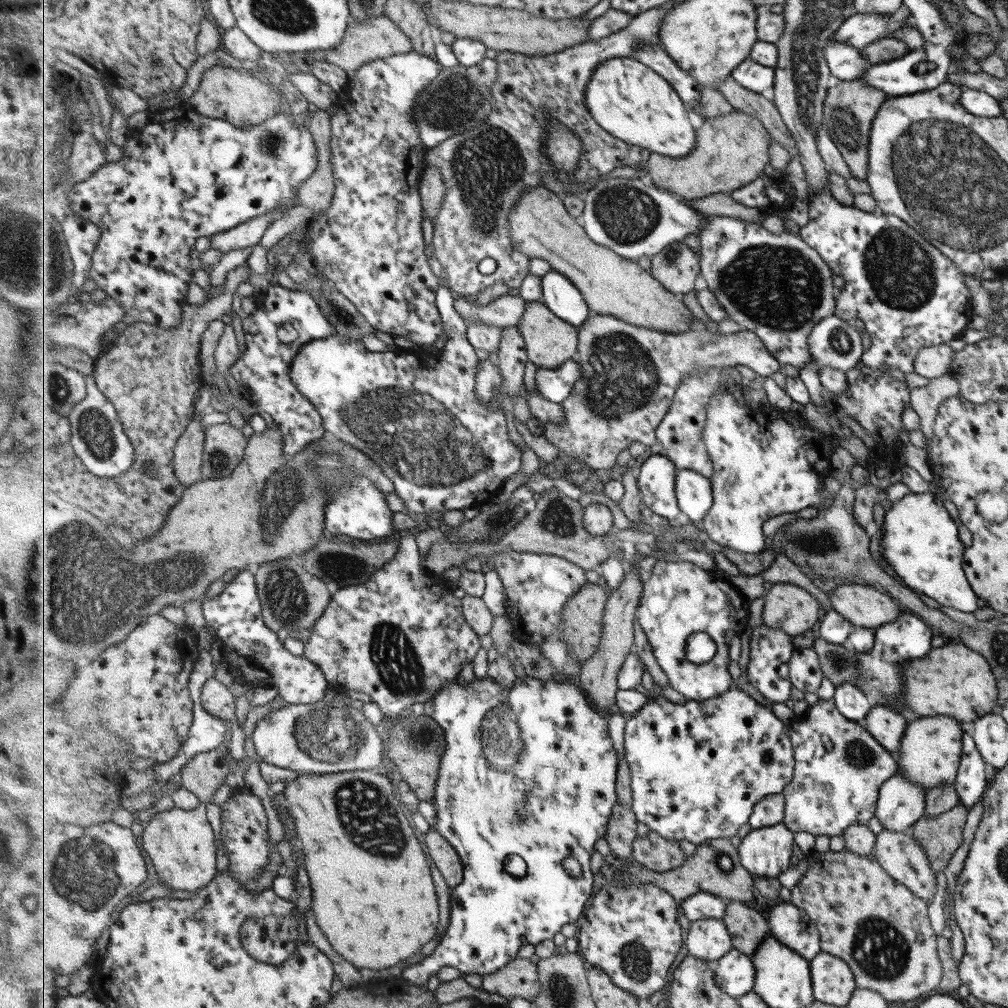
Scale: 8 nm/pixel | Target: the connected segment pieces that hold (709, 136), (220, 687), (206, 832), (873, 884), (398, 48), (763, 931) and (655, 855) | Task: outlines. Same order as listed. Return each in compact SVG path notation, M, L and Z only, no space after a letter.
M734 109L727 115L707 118L696 131L696 149L687 157L673 158L651 152L643 169L653 184L685 199L701 199L743 188L761 177L771 162L771 142L776 140L755 115Z
M215 677L207 680L201 690L202 706L205 711L223 721L233 720L237 702L226 684Z
M205 803L195 810L183 810L173 807L167 811L156 813L143 826L141 848L147 852L156 874L168 886L195 892L209 886L217 873L217 848L215 834L207 820Z
M849 850L817 853L812 851L813 863L805 869L791 890L789 902L799 906L813 918L820 946L827 954L845 958L857 974L857 989L877 992L887 1002L907 1002L929 996L941 980L941 966L936 950L936 936L927 919L927 903L917 898L903 884L893 880L870 855L857 855Z
M384 14L379 18L369 18L369 20L357 20L357 18L351 17L348 33L345 34L341 46L331 48L331 50L315 50L310 55L314 60L330 62L352 74L373 60L383 60L383 58L411 51L413 51L413 39L405 34L387 14Z
M729 900L723 920L729 927L736 949L754 955L769 934L769 922L763 914L741 901Z
M654 831L635 840L633 856L641 865L657 872L675 870L683 866L689 857L679 841L662 838Z

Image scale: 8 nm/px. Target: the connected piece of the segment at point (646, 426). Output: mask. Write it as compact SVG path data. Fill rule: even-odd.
M592 313L579 330L579 352L576 354L576 362L580 364L582 380L577 381L575 391L571 391L569 398L562 402L567 414L565 421L547 423L547 426L543 427L543 434L551 444L559 448L560 456L585 460L593 470L613 468L617 464L619 454L633 442L641 442L646 447L657 442L657 429L669 412L676 390L681 388L685 376L706 372L712 368L743 365L765 378L780 372L782 366L759 335L747 329L731 334L705 330L665 333L650 327L635 326L615 315Z

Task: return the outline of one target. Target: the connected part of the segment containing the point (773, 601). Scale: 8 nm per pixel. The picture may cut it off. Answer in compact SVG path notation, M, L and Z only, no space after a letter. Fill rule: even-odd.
M775 583L762 597L765 599L762 622L773 629L797 636L807 632L819 618L815 597L807 594L801 585Z

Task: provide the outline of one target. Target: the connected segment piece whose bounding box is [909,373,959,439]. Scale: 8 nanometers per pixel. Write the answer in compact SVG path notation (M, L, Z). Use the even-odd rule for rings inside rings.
M949 373L928 379L927 385L923 387L910 388L909 406L919 416L920 431L926 439L933 435L933 423L939 404L957 394L959 384Z

